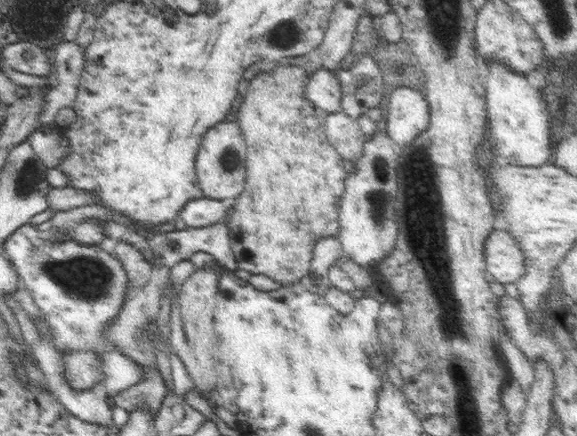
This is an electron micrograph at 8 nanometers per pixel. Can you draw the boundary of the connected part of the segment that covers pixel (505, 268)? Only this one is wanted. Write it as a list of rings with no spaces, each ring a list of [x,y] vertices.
[[[493,229],[483,244],[487,271],[500,284],[515,283],[524,270],[524,255],[514,237],[505,230]]]

